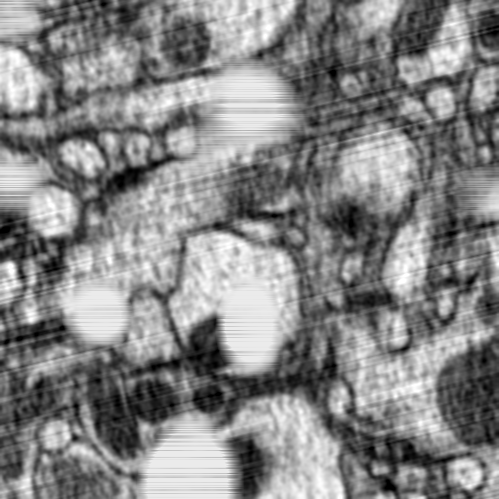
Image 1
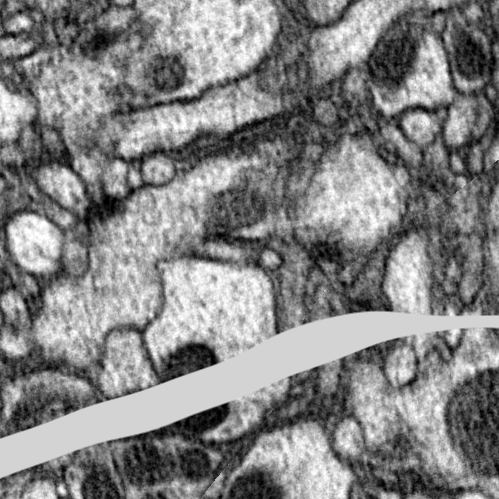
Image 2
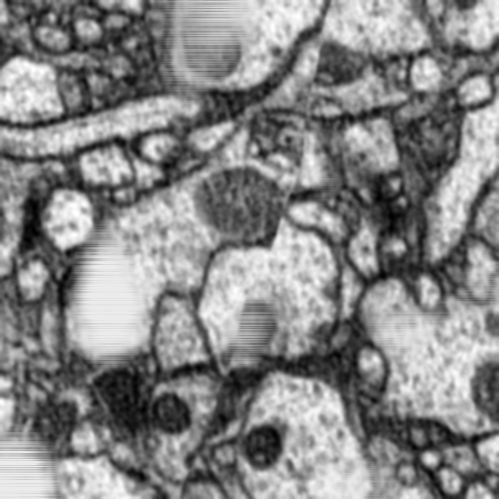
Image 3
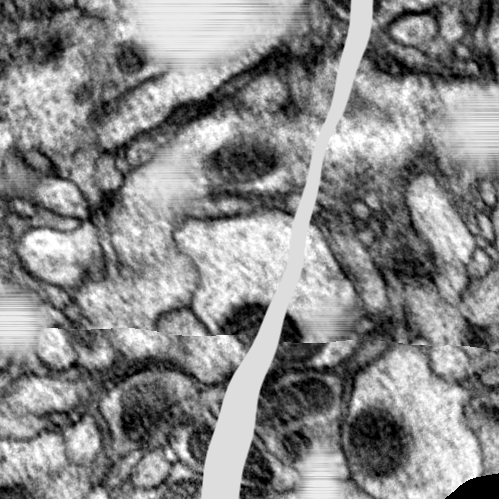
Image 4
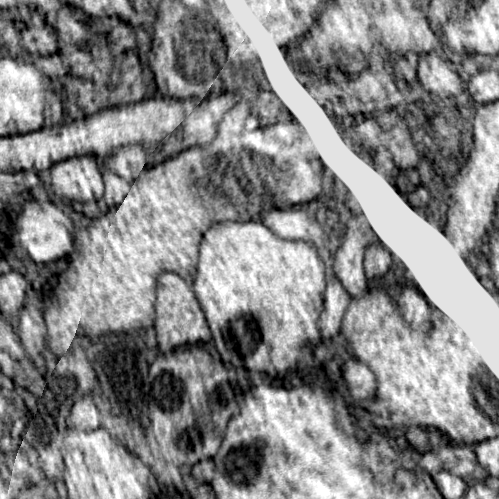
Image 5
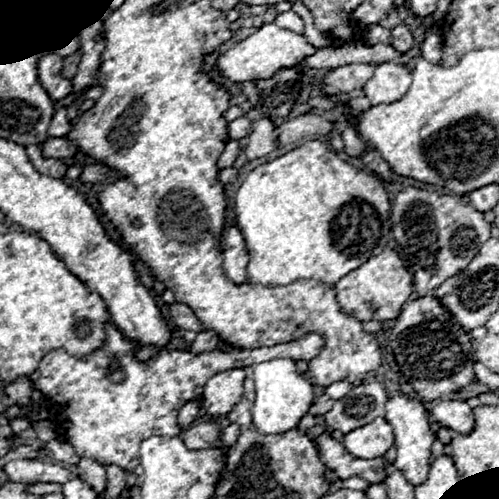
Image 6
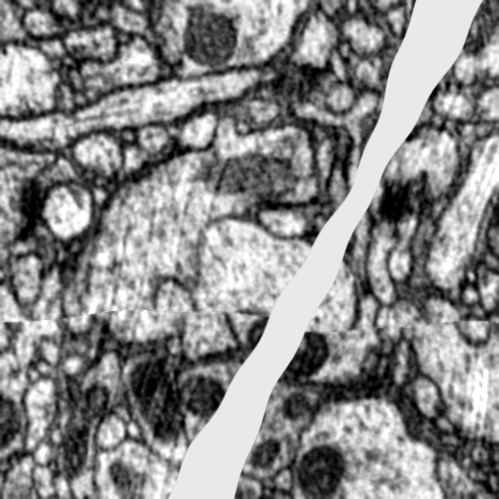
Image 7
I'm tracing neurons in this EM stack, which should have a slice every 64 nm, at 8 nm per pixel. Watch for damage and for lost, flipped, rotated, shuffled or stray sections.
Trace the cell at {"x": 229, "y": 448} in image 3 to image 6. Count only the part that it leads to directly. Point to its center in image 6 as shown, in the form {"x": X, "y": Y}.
{"x": 483, "y": 198}

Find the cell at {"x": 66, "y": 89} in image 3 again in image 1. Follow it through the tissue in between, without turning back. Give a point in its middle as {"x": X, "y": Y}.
{"x": 50, "y": 105}

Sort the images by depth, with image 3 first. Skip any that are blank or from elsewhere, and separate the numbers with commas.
3, 5, 7, 1, 2, 4, 6

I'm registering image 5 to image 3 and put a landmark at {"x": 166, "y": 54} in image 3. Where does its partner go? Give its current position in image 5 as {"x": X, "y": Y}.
{"x": 153, "y": 58}

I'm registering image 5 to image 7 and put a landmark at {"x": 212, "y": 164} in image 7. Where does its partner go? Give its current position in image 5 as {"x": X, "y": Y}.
{"x": 213, "y": 167}

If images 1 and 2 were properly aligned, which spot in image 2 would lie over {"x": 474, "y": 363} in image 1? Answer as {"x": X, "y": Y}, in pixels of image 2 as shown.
{"x": 482, "y": 392}

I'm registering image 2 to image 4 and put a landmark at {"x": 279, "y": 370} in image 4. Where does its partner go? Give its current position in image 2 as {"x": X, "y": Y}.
{"x": 169, "y": 431}

